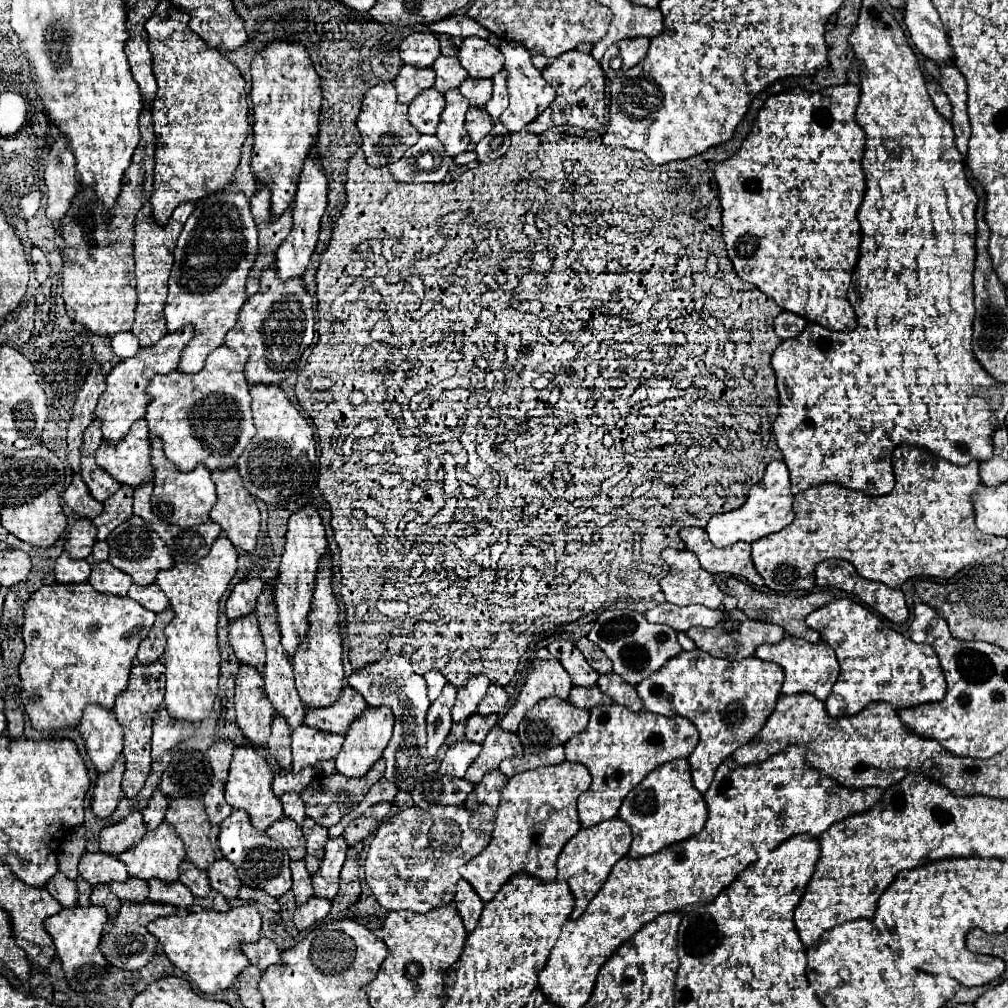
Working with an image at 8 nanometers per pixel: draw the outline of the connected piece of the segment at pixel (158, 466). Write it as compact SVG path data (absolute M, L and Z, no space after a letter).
M151 436L151 466L155 470L155 478L153 478L153 496L151 496L151 506L153 512L159 516L159 520L167 522L167 524L175 524L179 528L191 528L191 526L199 526L205 524L209 520L209 512L215 506L217 494L215 494L215 484L211 482L211 474L209 470L199 464L195 470L191 472L179 472L163 454L161 448L161 440Z

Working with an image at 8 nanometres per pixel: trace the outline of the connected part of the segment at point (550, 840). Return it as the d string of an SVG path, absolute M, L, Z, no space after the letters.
M561 762L557 766L543 766L543 768L521 772L509 778L507 786L501 790L501 804L497 808L495 830L493 830L493 838L489 846L461 868L461 876L473 886L473 890L479 894L479 898L485 904L491 902L491 898L499 892L499 888L515 874L523 872L523 874L539 878L541 882L555 880L555 874L557 874L555 860L559 852L563 850L563 846L567 844L567 840L571 840L581 828L579 818L577 818L577 798L589 788L589 784L591 784L589 770L583 764L573 764L573 762Z

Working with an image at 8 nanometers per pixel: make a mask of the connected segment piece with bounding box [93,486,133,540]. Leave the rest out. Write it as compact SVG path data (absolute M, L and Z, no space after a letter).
M121 486L107 502L103 502L103 512L93 520L93 526L97 528L97 540L105 540L111 530L123 522L127 522L133 512L133 488Z

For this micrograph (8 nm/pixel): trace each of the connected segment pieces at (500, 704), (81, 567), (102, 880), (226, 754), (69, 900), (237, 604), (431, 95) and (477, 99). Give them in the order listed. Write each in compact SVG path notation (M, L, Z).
M491 684L489 690L487 690L487 696L481 700L477 712L481 716L487 716L487 714L499 714L503 712L503 708L507 706L507 692L501 684Z
M65 552L55 562L55 580L59 584L81 584L87 582L91 564L87 560L71 560Z
M105 852L83 854L83 858L79 862L79 874L91 886L123 882L123 880L129 878L125 864L119 858L111 856L111 854L107 856Z
M215 742L211 748L209 748L209 764L213 768L213 774L225 782L227 780L227 772L229 772L229 764L231 764L231 758L233 758L233 744L231 742Z
M57 872L47 882L47 890L63 908L75 908L77 906L77 886L63 872Z
M251 578L235 584L227 600L227 618L237 620L251 614L255 610L255 604L261 592L263 592L263 582L259 578Z
M435 88L423 90L411 104L409 104L409 122L421 132L421 134L435 134L439 116L443 112L443 94Z
M467 78L461 86L459 92L469 100L469 104L473 108L485 108L485 104L491 98L491 80L475 80L475 78Z

